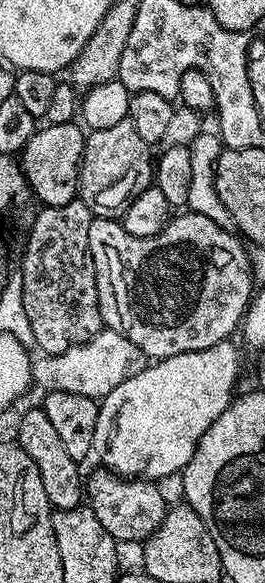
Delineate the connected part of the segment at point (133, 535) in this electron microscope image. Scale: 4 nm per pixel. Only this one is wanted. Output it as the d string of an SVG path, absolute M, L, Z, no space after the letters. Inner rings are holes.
M98 468L85 478L85 498L92 512L101 520L105 532L115 538L116 543L136 542L142 544L161 524L169 507L158 491L156 483L146 477L124 478L114 474L110 468Z

